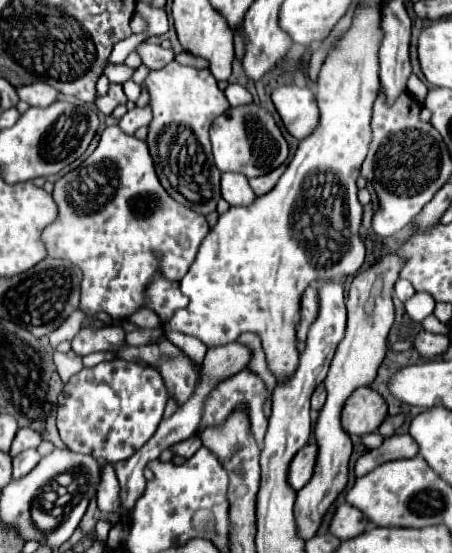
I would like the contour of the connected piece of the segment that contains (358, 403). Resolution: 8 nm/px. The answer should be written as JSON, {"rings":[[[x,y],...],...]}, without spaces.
{"rings":[[[369,386],[359,388],[347,398],[345,408],[341,412],[341,424],[347,434],[365,436],[379,428],[383,418],[387,416],[385,400]]]}

